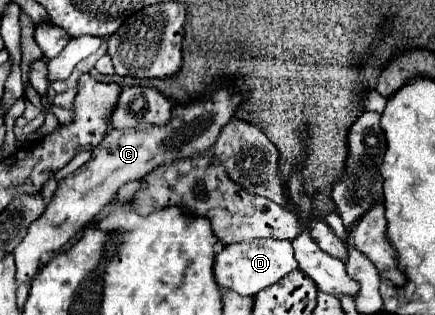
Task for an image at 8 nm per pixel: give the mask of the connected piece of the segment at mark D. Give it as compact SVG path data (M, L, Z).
M262 238L262 240L242 242L242 244L230 244L224 246L224 250L218 252L214 258L214 278L218 286L230 288L240 296L254 296L266 286L276 284L292 270L294 270L294 250L290 240Z

